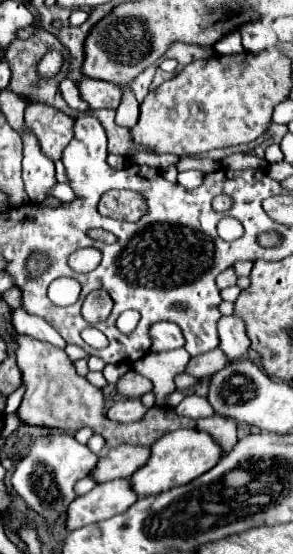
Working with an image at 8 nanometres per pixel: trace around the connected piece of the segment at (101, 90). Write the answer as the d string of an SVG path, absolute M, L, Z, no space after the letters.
M84 77L78 85L80 85L82 99L90 103L90 109L104 109L104 107L118 109L122 99L122 89L116 83Z

